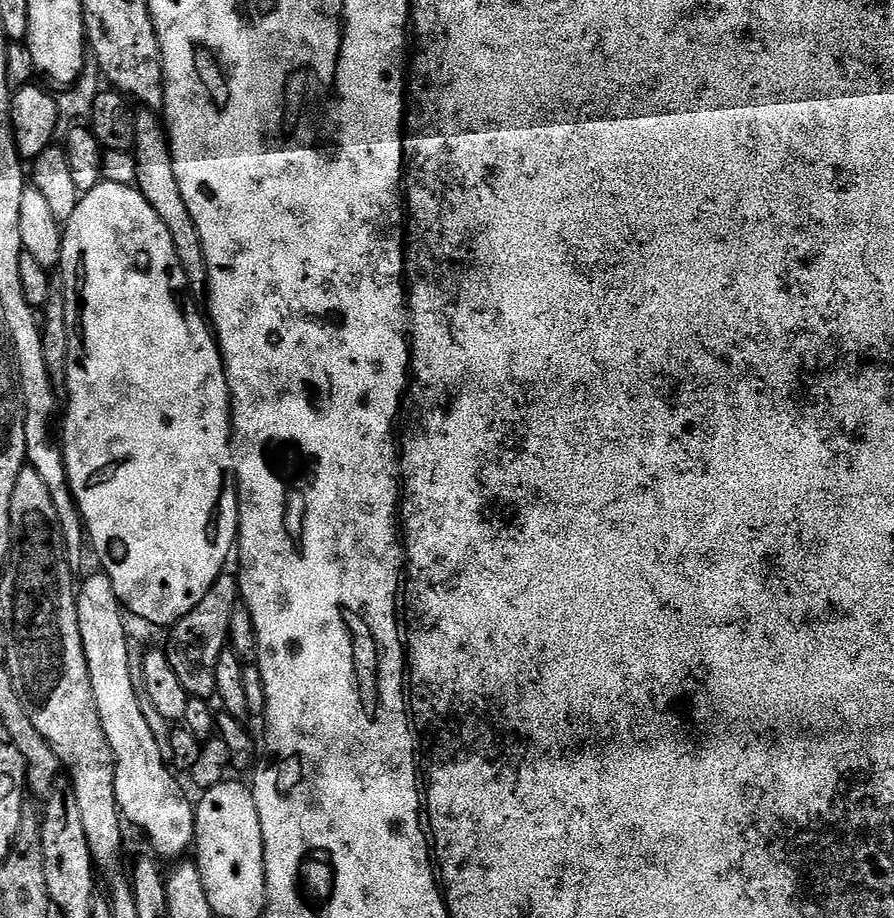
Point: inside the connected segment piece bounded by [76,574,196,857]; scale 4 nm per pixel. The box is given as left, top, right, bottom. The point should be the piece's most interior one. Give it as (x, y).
(149, 797)

